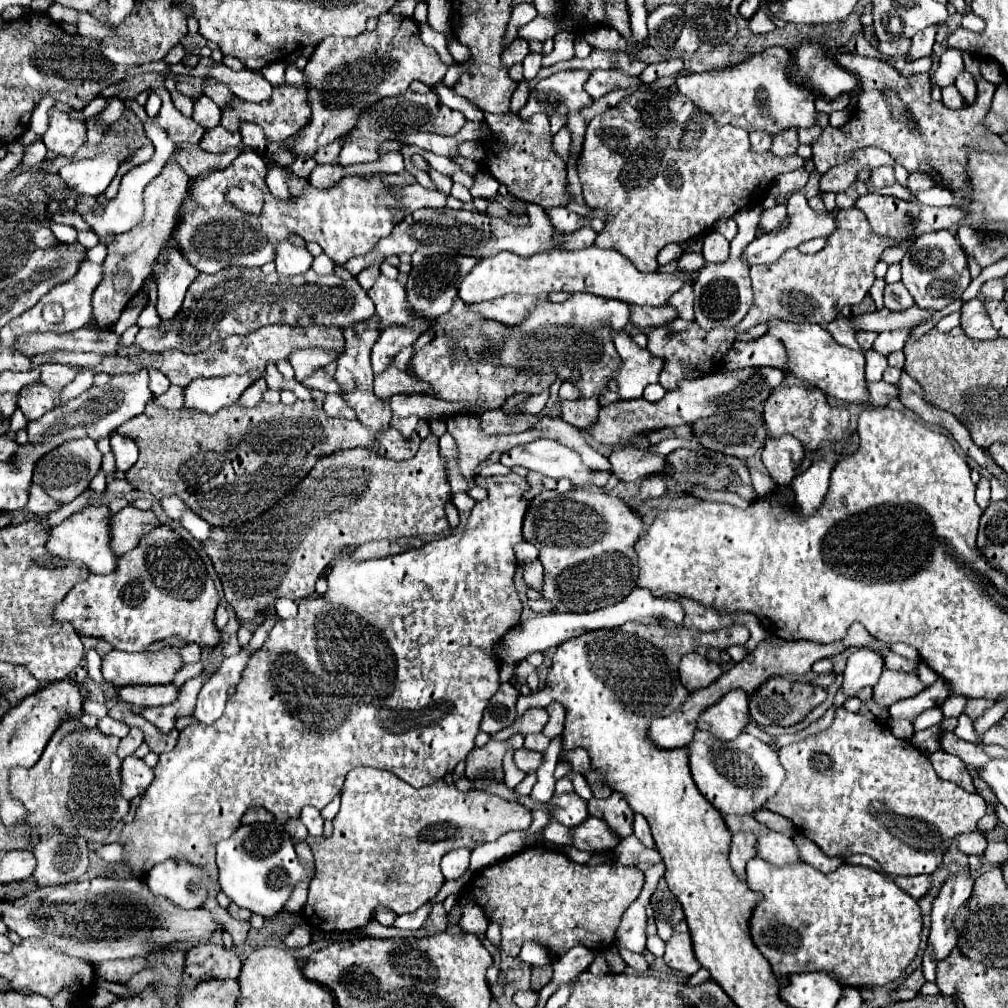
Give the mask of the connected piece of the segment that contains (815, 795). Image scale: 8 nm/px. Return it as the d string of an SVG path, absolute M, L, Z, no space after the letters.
M844 707L836 709L828 729L782 747L778 757L786 769L786 781L764 807L790 819L826 855L864 853L876 859L890 877L934 873L942 865L952 839L960 833L972 833L988 809L978 793L966 793L956 783L940 779L928 755L918 751L910 741L894 737L880 721L850 713Z

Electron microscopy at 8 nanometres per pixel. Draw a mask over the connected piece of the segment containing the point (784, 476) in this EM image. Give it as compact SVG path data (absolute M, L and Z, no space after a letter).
M782 435L778 439L768 437L762 451L762 461L770 477L778 485L790 485L796 477L796 467L804 459L804 447L792 435Z

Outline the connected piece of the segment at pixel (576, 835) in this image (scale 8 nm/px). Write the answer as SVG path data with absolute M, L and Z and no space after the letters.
M588 817L578 827L572 827L572 845L580 851L608 851L618 845L620 837L616 837L602 819Z

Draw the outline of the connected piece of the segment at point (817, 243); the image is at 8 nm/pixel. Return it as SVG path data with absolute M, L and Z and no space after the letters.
M823 237L804 241L804 243L800 243L800 245L798 245L798 251L800 251L800 253L804 253L804 255L814 255L814 253L818 253L818 251L822 251L822 249L826 247L826 241L827 239Z

